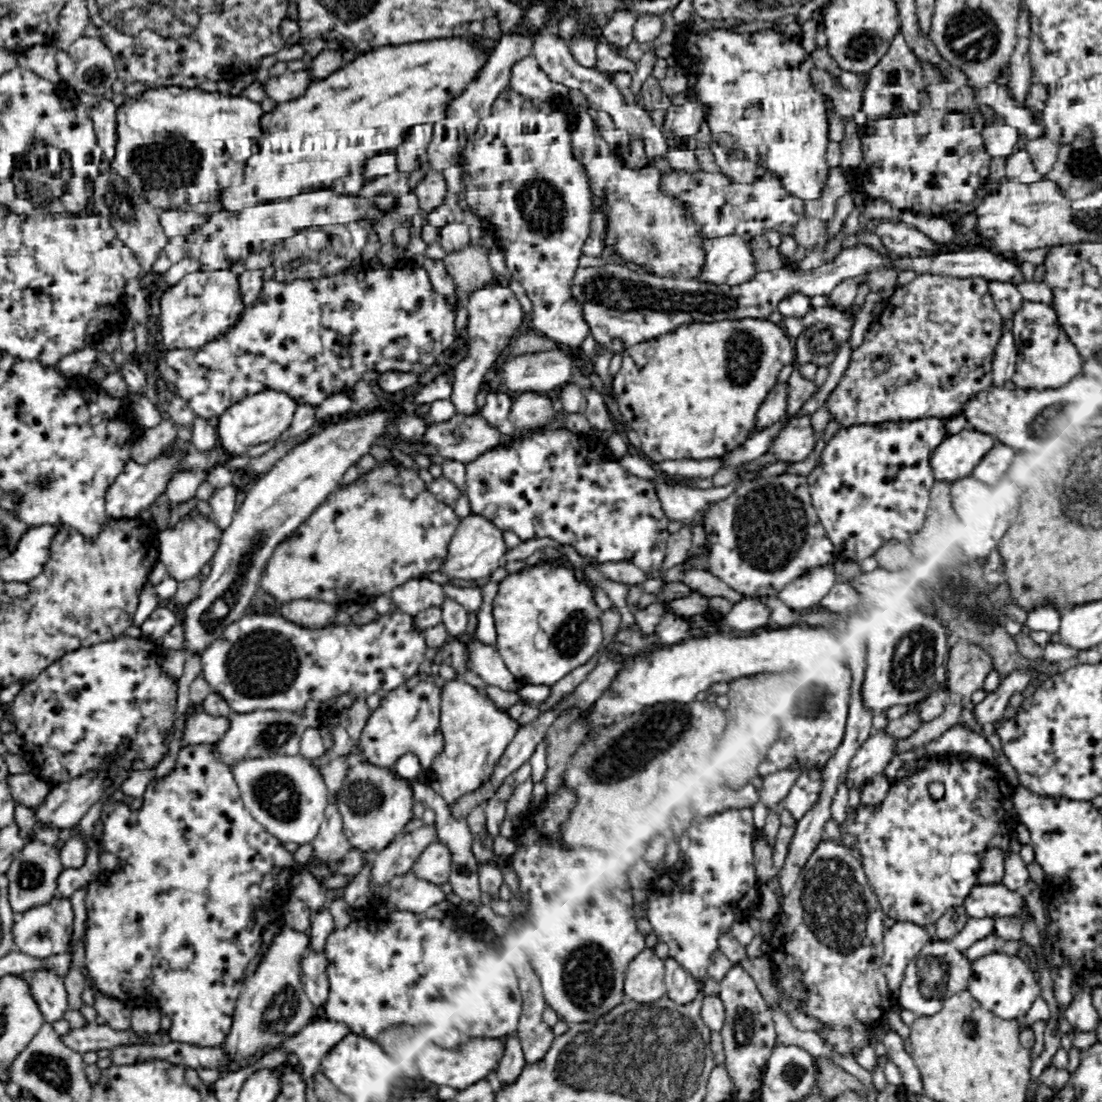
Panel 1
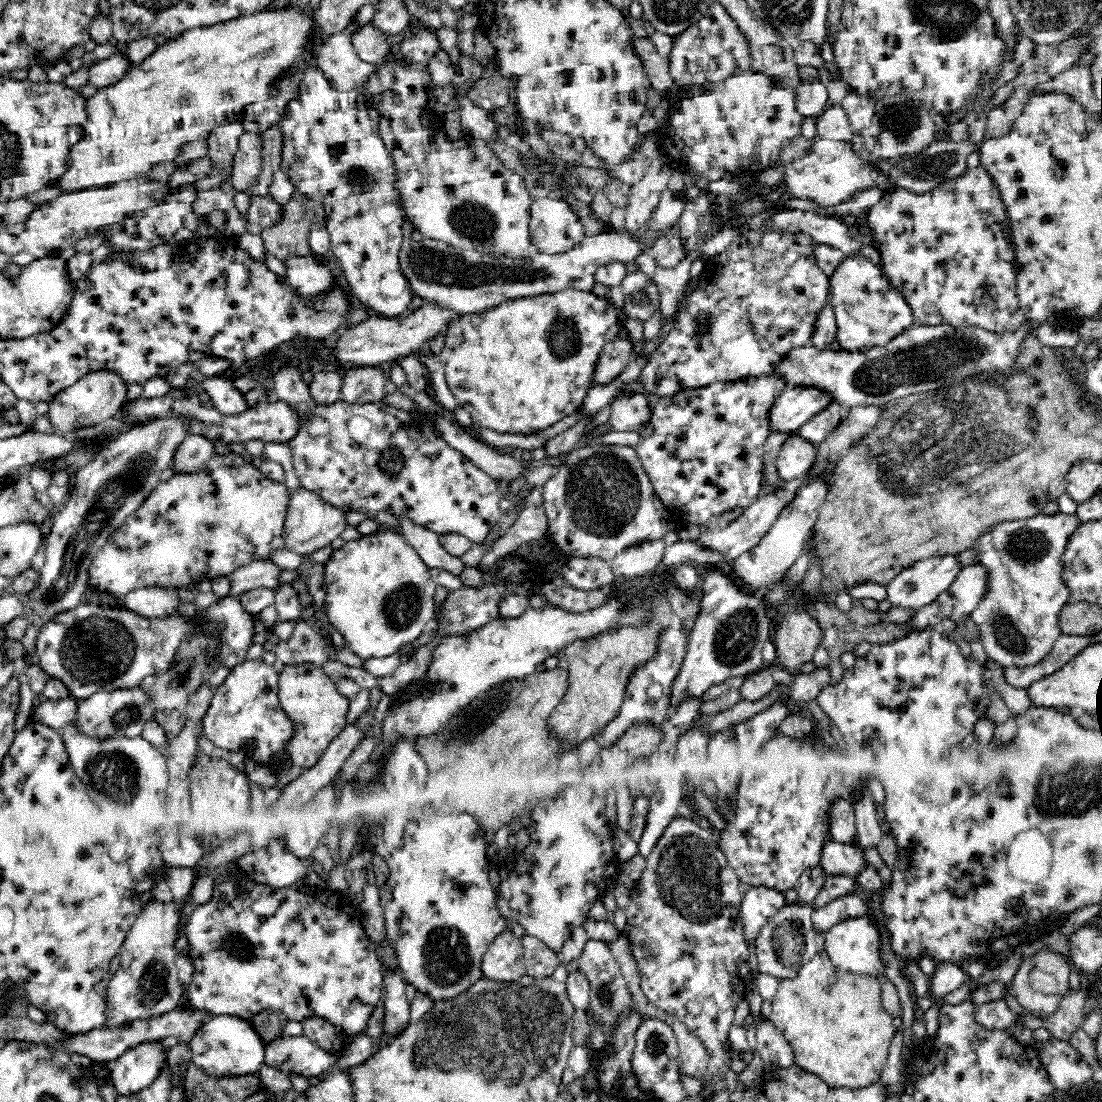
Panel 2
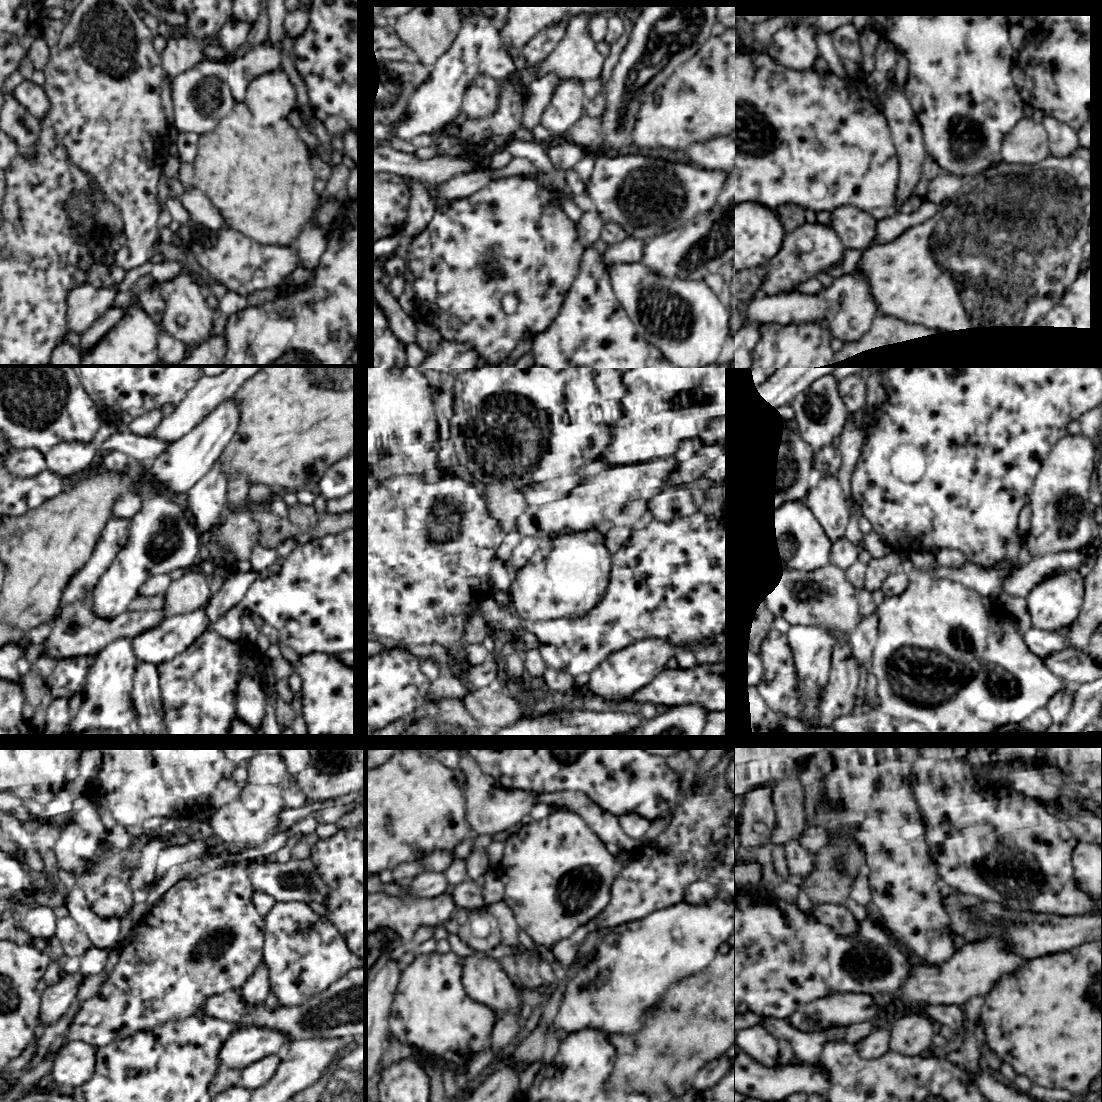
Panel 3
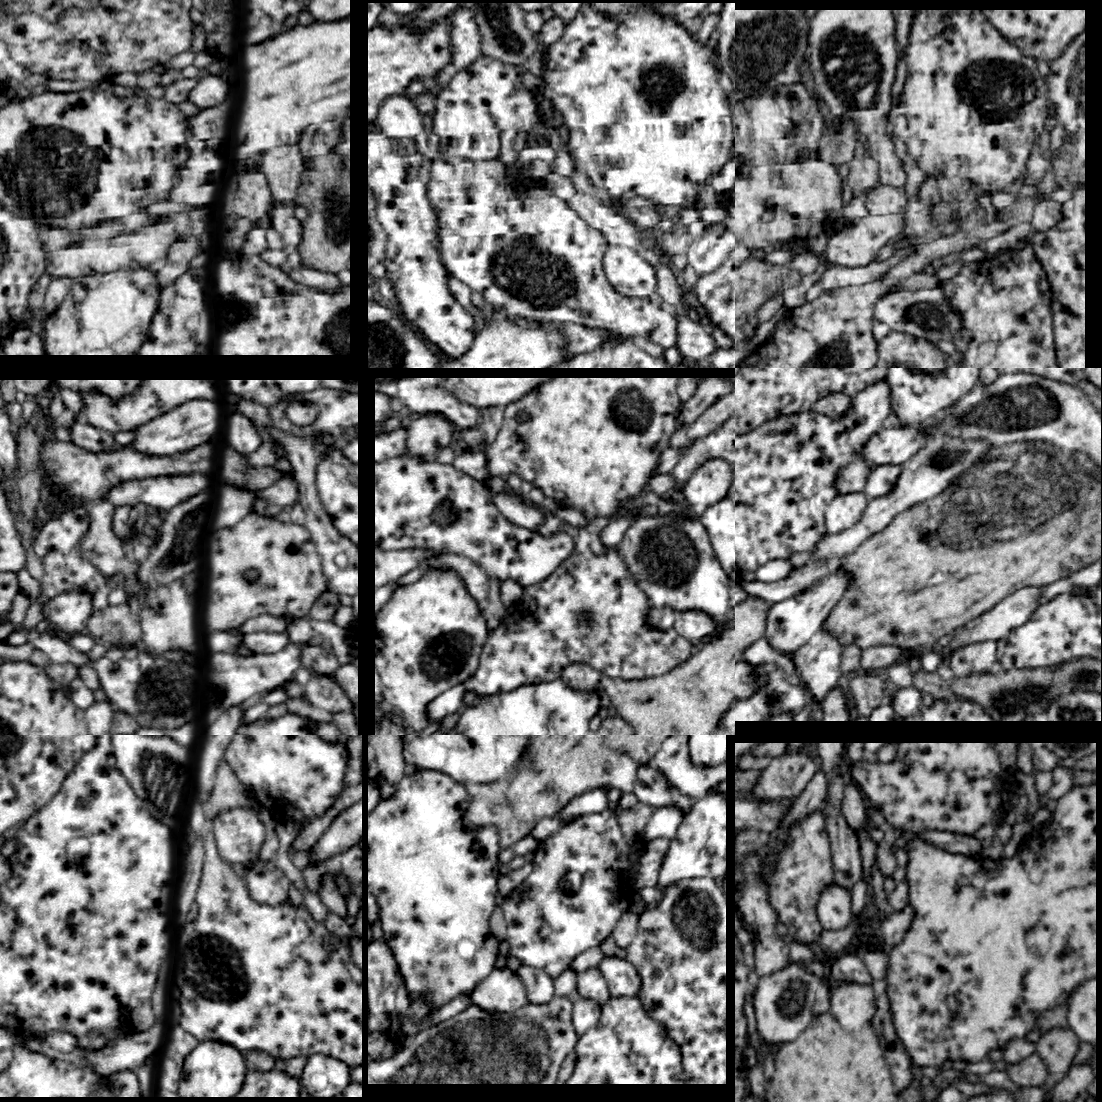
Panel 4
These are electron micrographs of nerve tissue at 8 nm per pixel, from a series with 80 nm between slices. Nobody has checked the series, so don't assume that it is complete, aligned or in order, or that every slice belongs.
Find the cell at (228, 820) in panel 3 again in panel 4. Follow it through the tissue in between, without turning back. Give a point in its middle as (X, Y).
(859, 247)

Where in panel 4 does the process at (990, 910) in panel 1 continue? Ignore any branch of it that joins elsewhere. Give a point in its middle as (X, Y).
(833, 908)

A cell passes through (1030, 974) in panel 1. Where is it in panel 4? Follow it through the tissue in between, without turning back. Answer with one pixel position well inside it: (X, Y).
(852, 1004)

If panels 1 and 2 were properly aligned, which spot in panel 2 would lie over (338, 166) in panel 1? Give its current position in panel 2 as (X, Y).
(153, 150)

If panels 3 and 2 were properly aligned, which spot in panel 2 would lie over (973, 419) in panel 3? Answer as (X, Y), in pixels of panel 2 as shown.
(62, 878)

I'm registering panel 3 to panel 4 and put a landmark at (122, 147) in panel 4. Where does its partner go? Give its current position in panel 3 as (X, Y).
(573, 407)

